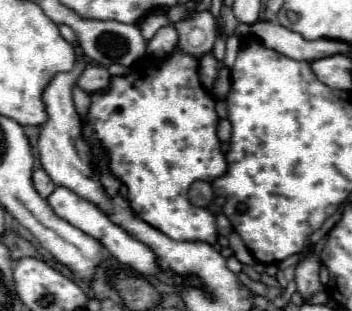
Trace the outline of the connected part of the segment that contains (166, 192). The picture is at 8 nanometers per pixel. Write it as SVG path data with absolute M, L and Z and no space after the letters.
M179 47L165 59L157 63L143 63L133 67L125 77L111 79L111 91L103 91L103 95L91 95L89 115L83 123L83 135L91 143L95 161L99 161L99 143L103 143L109 155L111 173L125 185L129 203L133 211L155 229L163 231L175 241L205 241L215 245L217 243L217 227L215 217L203 209L193 207L187 199L189 185L193 181L209 181L217 179L227 171L227 163L223 163L221 145L217 139L217 113L215 113L215 99L203 89L199 81L199 61Z

